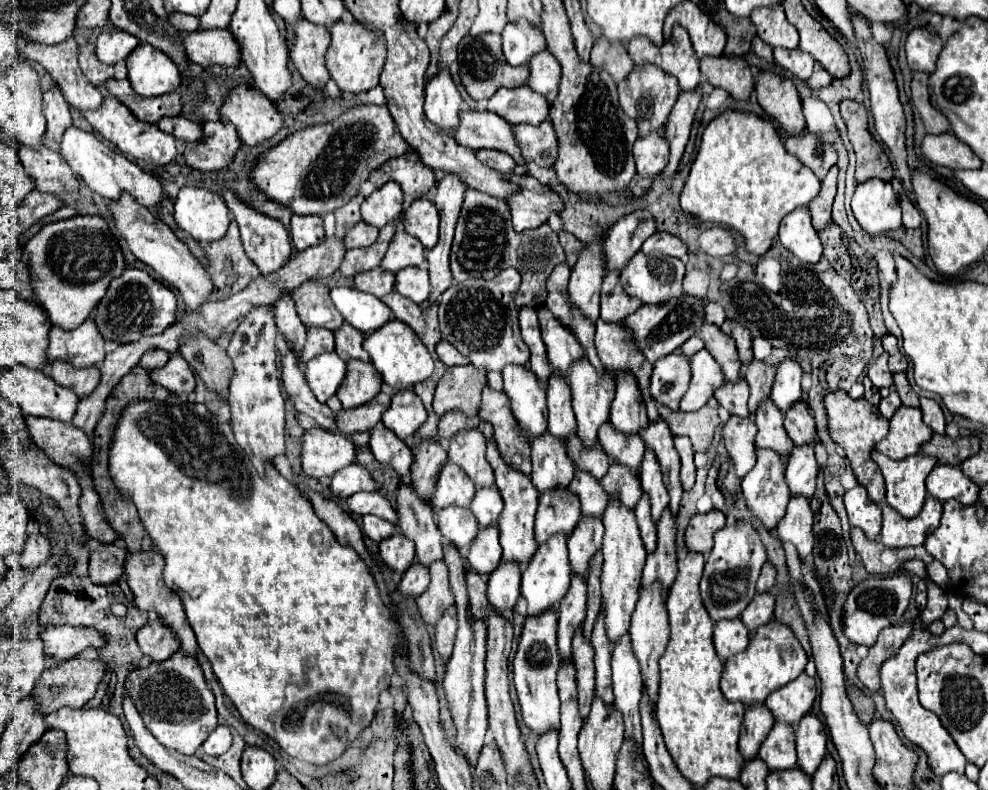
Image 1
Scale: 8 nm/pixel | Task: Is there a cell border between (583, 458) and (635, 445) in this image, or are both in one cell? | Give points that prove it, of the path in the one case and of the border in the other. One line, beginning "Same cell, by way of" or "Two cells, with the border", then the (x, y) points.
Two cells, with the border (597, 441), (599, 441), (599, 443), (601, 444), (601, 449), (605, 452), (605, 455), (607, 455), (607, 457), (612, 462)

